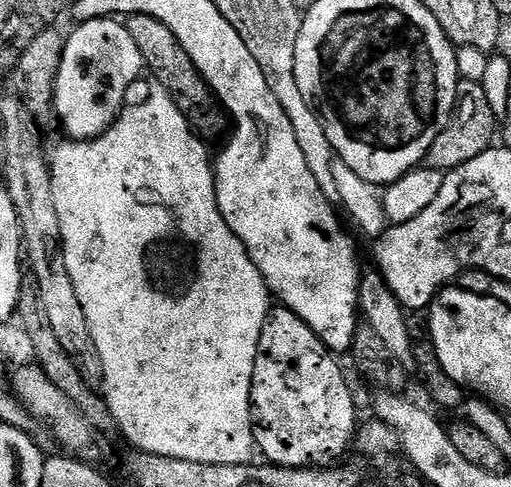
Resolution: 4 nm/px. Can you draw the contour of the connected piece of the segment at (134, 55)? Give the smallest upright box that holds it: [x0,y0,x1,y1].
[53,17,145,140]

